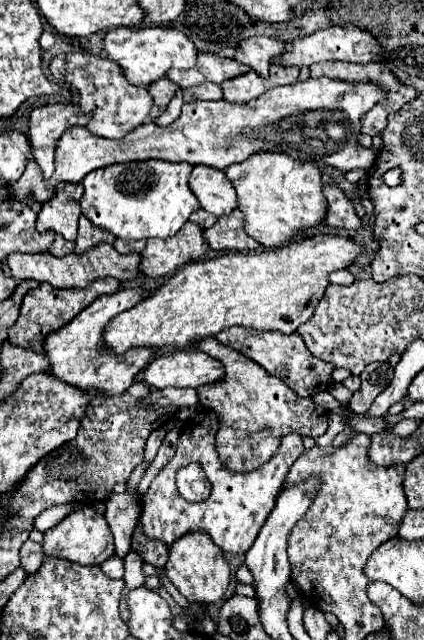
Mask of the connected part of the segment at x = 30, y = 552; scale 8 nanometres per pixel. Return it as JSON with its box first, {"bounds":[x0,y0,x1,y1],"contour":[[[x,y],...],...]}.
{"bounds":[20,540,44,574],"contour":[[[26,540],[20,550],[20,560],[22,560],[22,568],[26,568],[26,572],[34,574],[42,566],[42,560],[44,560],[42,546],[38,542]]]}

